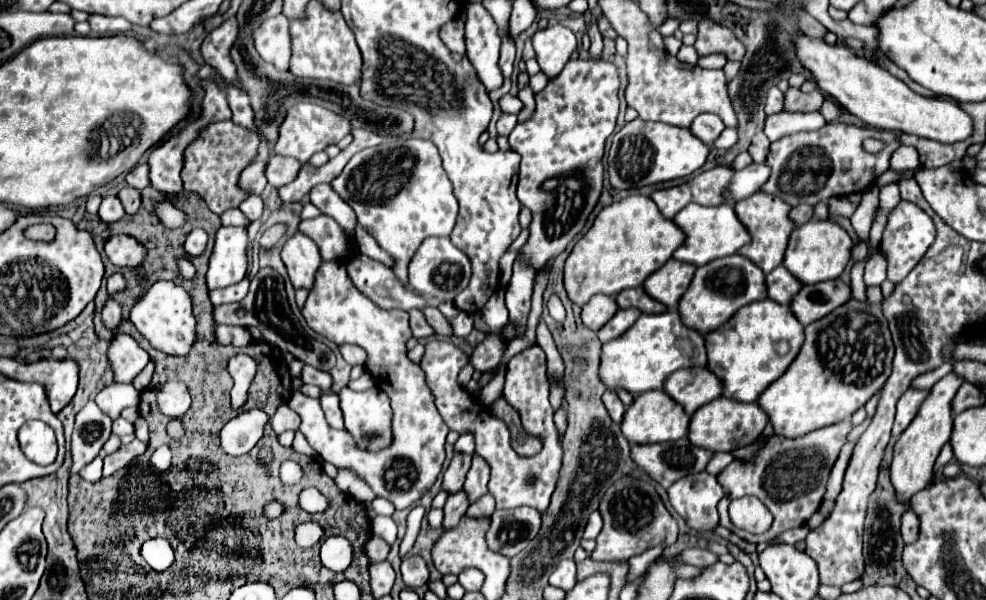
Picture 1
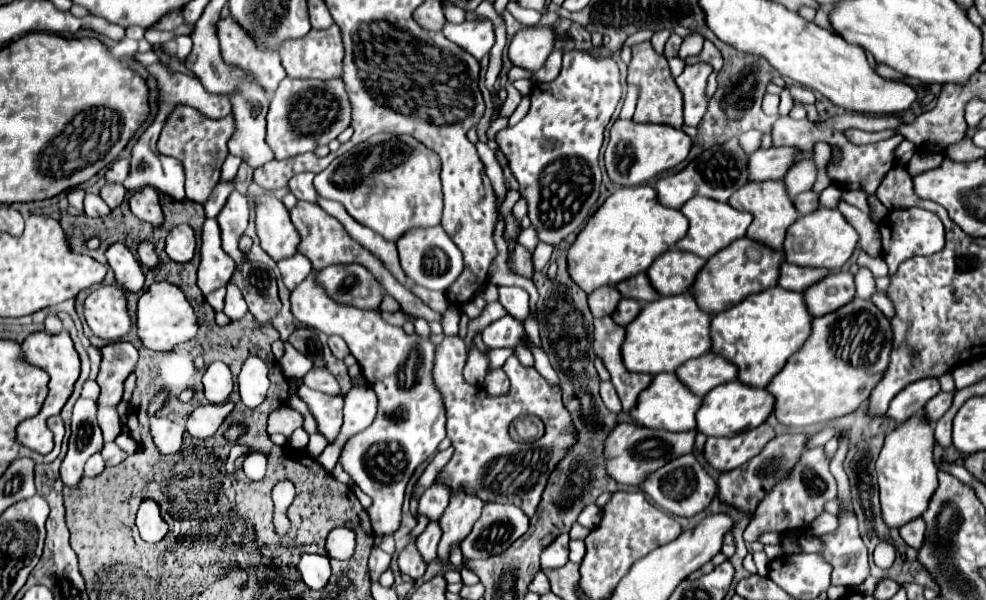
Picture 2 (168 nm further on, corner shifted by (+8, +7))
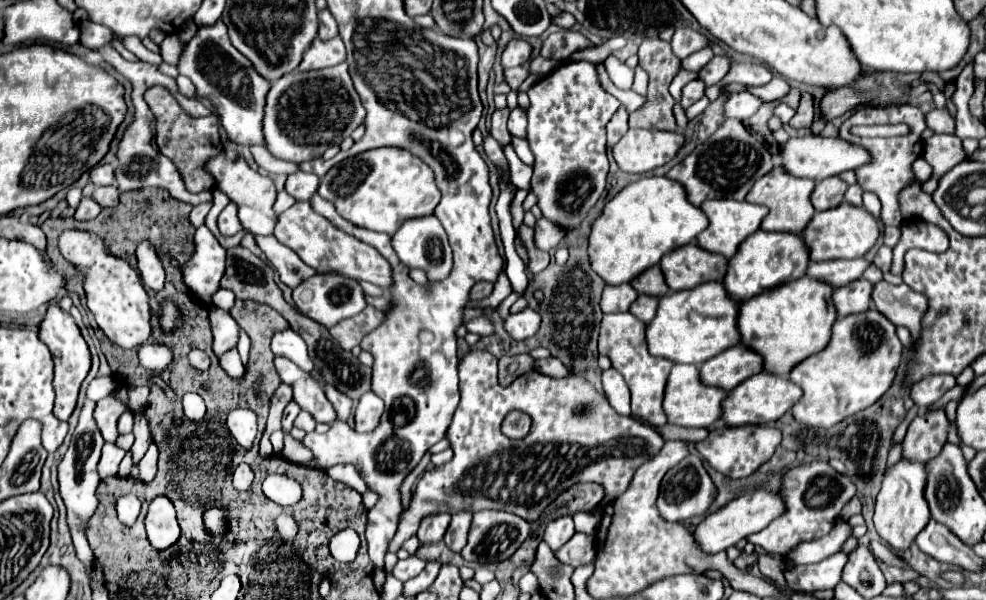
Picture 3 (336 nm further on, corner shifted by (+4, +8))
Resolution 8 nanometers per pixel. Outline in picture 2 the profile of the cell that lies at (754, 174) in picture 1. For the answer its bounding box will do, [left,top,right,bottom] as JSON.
[748,147,794,181]

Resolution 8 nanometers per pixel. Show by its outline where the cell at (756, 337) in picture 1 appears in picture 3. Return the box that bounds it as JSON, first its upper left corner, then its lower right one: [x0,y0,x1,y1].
[738,276,838,376]

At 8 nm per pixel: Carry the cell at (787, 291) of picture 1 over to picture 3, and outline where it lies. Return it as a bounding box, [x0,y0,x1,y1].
[808,260,870,286]

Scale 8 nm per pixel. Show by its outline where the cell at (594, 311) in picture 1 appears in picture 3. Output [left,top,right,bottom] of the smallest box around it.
[600,284,638,312]

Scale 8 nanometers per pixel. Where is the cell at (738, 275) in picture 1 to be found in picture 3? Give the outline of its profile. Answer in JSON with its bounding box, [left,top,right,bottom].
[724,230,810,302]

